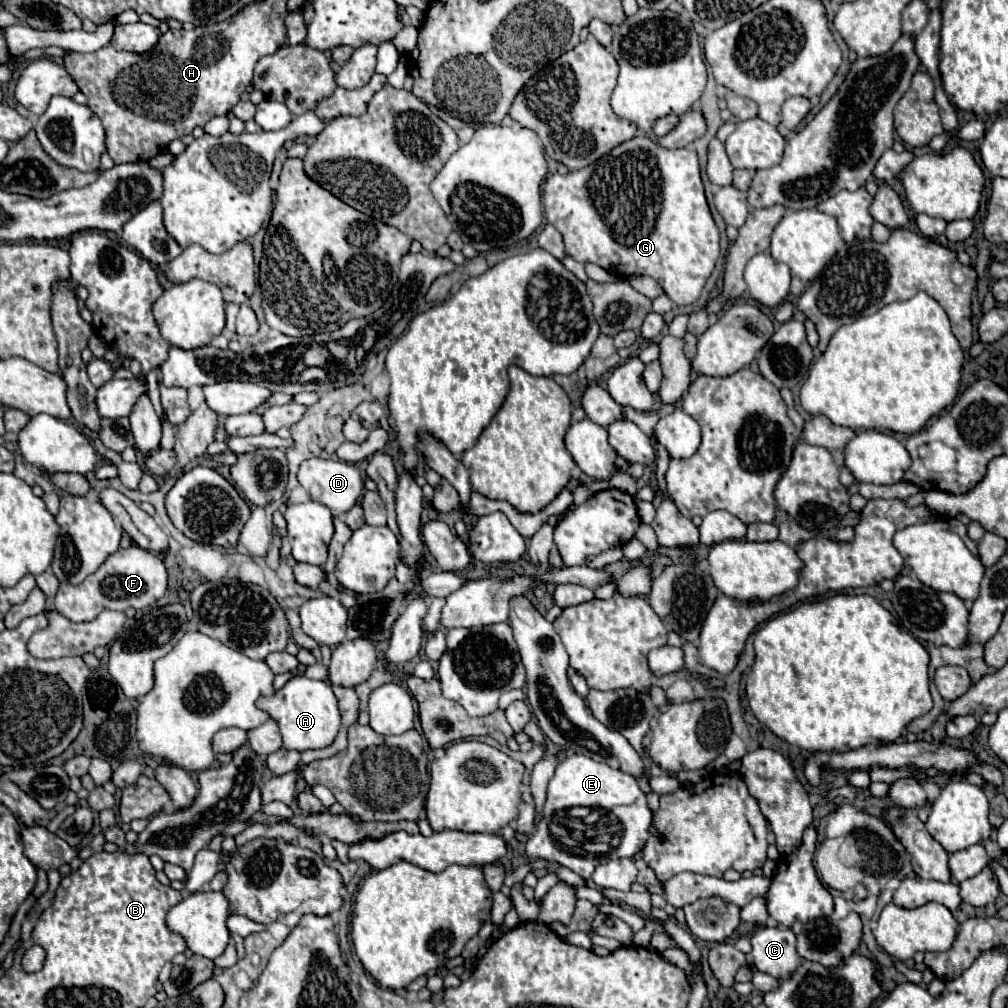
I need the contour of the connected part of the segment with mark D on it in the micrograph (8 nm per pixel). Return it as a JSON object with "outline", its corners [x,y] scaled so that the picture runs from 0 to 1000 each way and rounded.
{"outline":[[[307,454],[303,458],[299,458],[297,462],[297,480],[305,486],[305,490],[309,492],[309,496],[328,504],[330,508],[334,510],[340,510],[344,508],[348,502],[354,500],[354,496],[358,494],[360,490],[360,474],[356,470],[356,466],[352,464],[352,460],[346,460],[346,458],[340,458],[336,454],[326,454],[326,456],[320,456],[320,454]]]}

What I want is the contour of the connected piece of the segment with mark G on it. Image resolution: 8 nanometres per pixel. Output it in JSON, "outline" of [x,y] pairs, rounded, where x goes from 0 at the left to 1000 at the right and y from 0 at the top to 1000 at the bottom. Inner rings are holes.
{"outline":[[[630,135],[614,143],[582,167],[566,169],[561,175],[543,175],[539,183],[539,204],[543,220],[557,230],[566,256],[578,262],[588,260],[612,276],[622,272],[646,274],[672,304],[693,298],[713,256],[713,228],[697,192],[691,153],[682,147],[658,147],[642,135]]]}

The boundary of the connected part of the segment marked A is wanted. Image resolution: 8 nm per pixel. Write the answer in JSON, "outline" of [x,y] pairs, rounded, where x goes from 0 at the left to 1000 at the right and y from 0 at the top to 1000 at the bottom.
{"outline":[[[291,671],[279,685],[271,690],[257,692],[257,702],[263,704],[275,718],[281,730],[281,742],[287,744],[318,744],[330,738],[338,724],[338,708],[334,702],[334,692],[318,675],[309,675],[303,671]]]}

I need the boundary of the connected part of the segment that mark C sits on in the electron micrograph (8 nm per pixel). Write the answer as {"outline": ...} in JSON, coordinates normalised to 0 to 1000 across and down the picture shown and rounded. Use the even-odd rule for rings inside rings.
{"outline":[[[753,921],[745,929],[745,938],[747,942],[741,946],[743,960],[751,960],[771,972],[781,972],[795,956],[789,942],[789,927],[783,921]]]}

